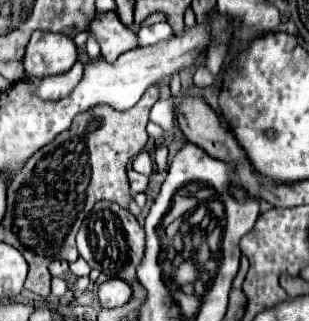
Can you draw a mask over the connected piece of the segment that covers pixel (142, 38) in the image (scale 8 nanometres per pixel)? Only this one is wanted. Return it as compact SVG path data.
M159 22L159 24L153 24L153 26L141 26L137 36L139 36L139 46L151 46L151 44L171 40L173 28L167 22Z

